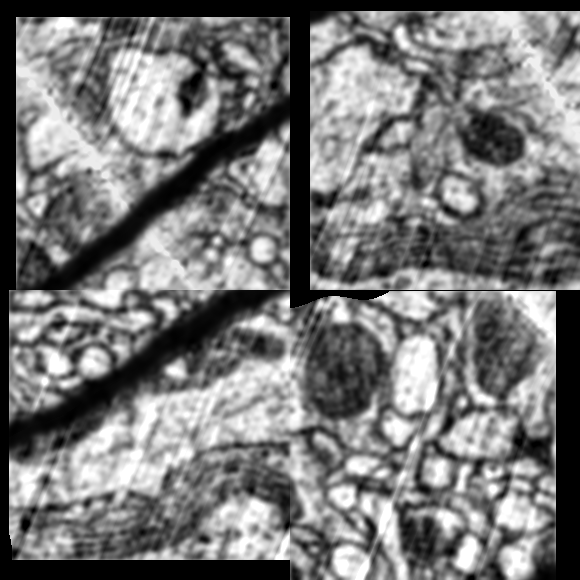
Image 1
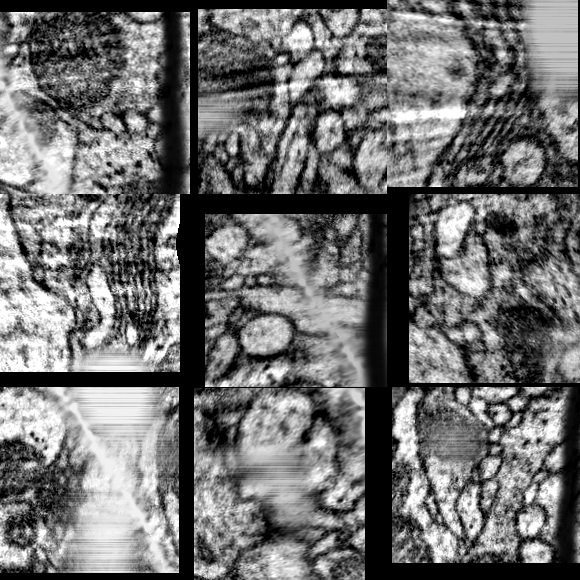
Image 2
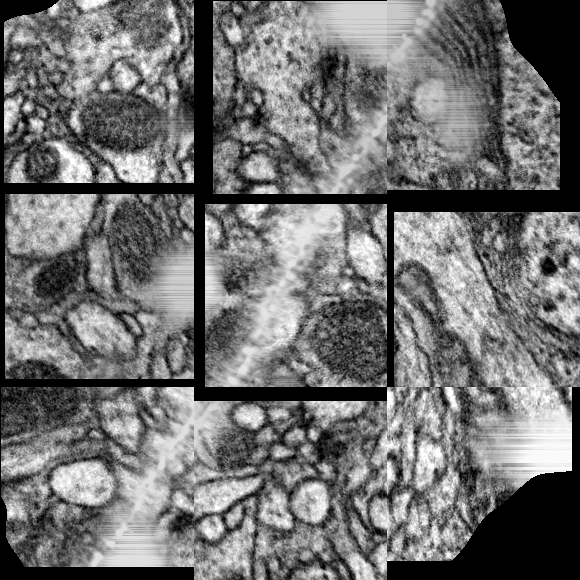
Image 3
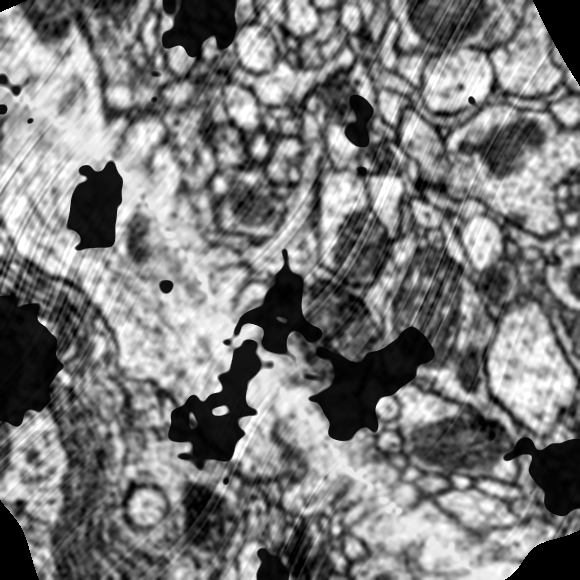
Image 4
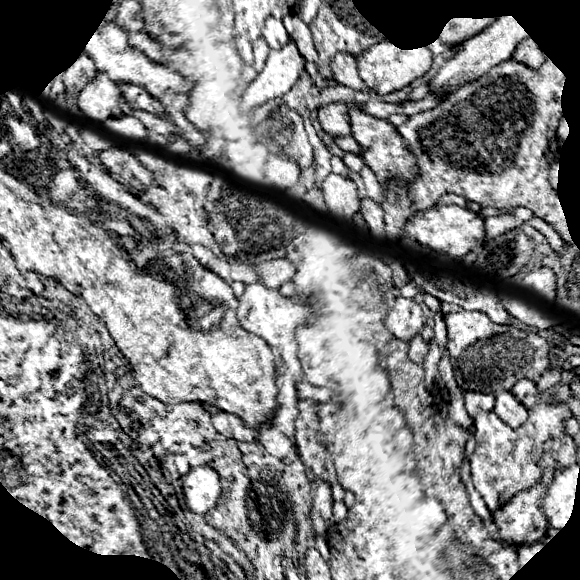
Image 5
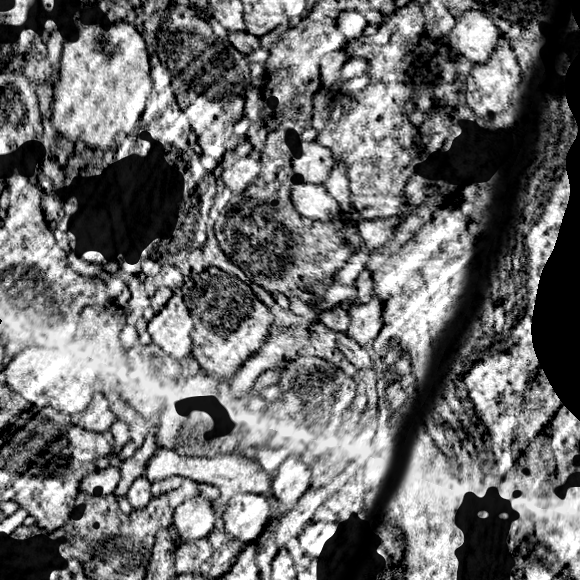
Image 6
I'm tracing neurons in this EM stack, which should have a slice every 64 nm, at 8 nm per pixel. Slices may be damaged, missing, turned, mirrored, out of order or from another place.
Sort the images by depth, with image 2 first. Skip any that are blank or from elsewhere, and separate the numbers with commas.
2, 4, 6, 1, 5, 3

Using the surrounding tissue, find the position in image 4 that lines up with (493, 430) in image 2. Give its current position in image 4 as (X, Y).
(418, 468)

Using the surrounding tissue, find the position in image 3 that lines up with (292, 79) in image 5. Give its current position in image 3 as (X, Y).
(205, 488)

